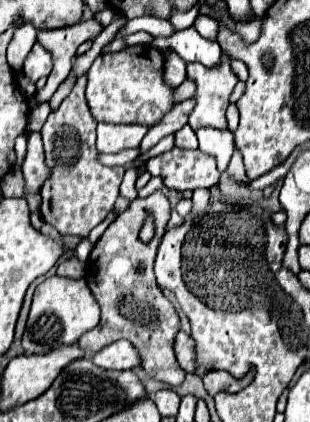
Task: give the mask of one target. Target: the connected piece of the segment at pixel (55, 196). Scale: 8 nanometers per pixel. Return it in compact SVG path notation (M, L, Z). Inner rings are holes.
M79 77L71 93L63 99L59 111L51 113L41 129L45 145L45 163L49 167L49 183L41 187L41 217L63 235L87 237L113 209L119 186L126 172L121 166L108 167L99 163L95 149L95 127L89 105L85 101L85 77Z

